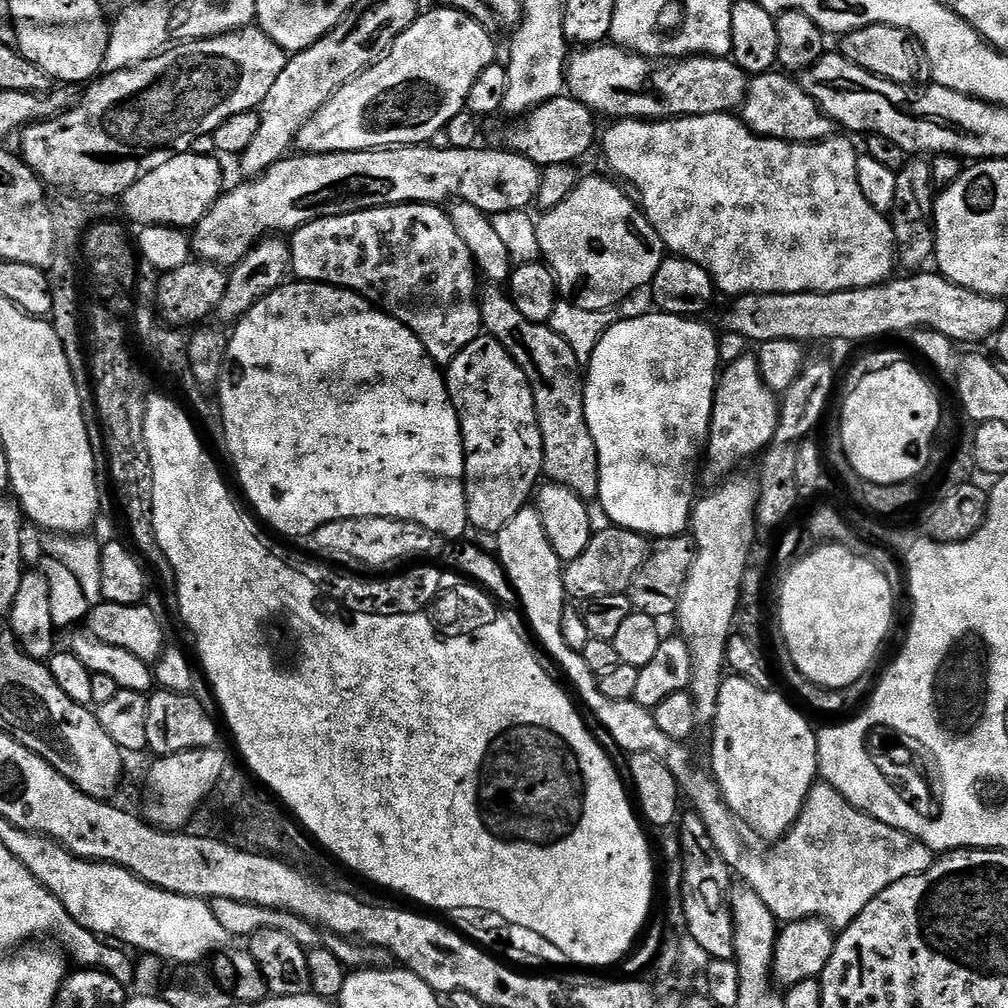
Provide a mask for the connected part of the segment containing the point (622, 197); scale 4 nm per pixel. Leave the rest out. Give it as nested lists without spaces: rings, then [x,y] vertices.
[[[588,176],[585,180],[583,177],[557,208],[551,208],[539,217],[536,225],[540,255],[543,263],[556,275],[559,295],[582,310],[615,309],[616,303],[626,299],[631,292],[647,289],[654,274],[658,274],[658,266],[666,258],[664,243],[644,217],[637,201],[631,195],[628,197],[623,192],[625,189],[612,180],[604,176]]]

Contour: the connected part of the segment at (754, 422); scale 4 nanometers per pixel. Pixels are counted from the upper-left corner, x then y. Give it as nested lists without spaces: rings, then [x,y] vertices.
[[[745,354],[738,362],[730,362],[719,373],[714,394],[714,406],[710,418],[706,460],[712,476],[728,478],[739,464],[751,456],[759,457],[774,438],[774,430],[780,421],[780,400],[771,392],[760,374],[760,362],[755,355]]]

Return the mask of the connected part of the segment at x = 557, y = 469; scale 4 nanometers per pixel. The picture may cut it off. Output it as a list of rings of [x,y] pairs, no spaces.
[[[488,286],[485,289],[478,296],[483,331],[496,339],[514,362],[518,362],[534,394],[544,451],[543,475],[553,484],[574,490],[574,494],[585,502],[595,501],[600,494],[598,450],[590,426],[586,426],[582,365],[578,358],[574,358],[574,350],[570,350],[570,346],[566,346],[547,324],[535,324],[522,318],[503,287]]]

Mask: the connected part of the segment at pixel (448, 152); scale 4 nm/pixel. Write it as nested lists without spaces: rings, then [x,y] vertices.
[[[397,146],[395,148],[377,148],[370,152],[317,152],[315,154],[289,155],[274,166],[267,168],[264,175],[249,179],[247,182],[240,182],[244,184],[238,185],[237,188],[229,187],[227,191],[217,198],[214,206],[196,223],[195,229],[191,233],[190,239],[193,253],[199,259],[209,260],[212,264],[234,266],[249,250],[255,248],[261,240],[271,237],[273,234],[291,234],[302,227],[303,224],[309,224],[311,220],[317,220],[320,216],[339,216],[341,212],[358,212],[361,208],[385,208],[391,204],[438,204],[444,206],[449,202],[459,202],[470,206],[478,206],[478,210],[482,210],[488,213],[489,216],[494,217],[506,210],[528,210],[533,207],[538,182],[540,181],[541,167],[524,154],[513,150],[503,152],[500,148],[484,148],[485,146],[474,148],[432,147],[436,146]]]

